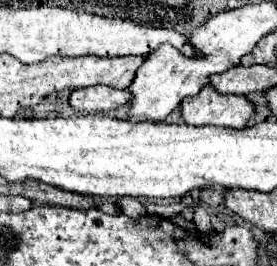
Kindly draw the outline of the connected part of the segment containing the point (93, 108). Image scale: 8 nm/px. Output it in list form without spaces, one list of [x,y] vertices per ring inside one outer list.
[[[83,87],[71,93],[69,105],[79,113],[109,113],[127,103],[127,91],[111,87]]]

